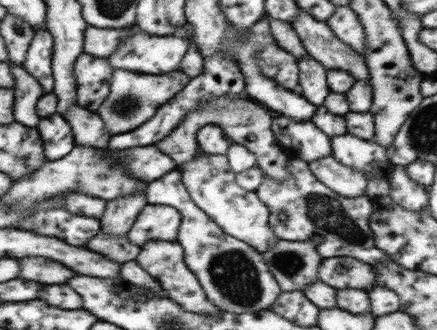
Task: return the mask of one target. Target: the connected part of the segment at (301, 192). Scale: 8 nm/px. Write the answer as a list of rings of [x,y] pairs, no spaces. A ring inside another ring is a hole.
[[[292,158],[288,161],[287,166],[290,176],[284,182],[266,176],[260,185],[261,187],[254,192],[258,199],[269,208],[271,212],[269,225],[272,226],[277,237],[287,241],[310,241],[310,239],[317,237],[319,242],[316,243],[316,250],[323,258],[354,257],[371,266],[393,262],[386,253],[377,249],[374,242],[374,233],[369,225],[369,218],[376,204],[374,199],[365,194],[357,198],[345,198],[334,193],[311,173],[309,164],[305,160]],[[279,214],[285,214],[286,220],[281,221]]]

